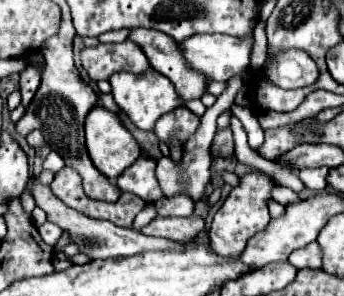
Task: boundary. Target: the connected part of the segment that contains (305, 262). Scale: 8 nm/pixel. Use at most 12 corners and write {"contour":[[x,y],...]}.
{"contour":[[318,242],[294,250],[290,262],[300,268],[320,268],[322,250]]}

